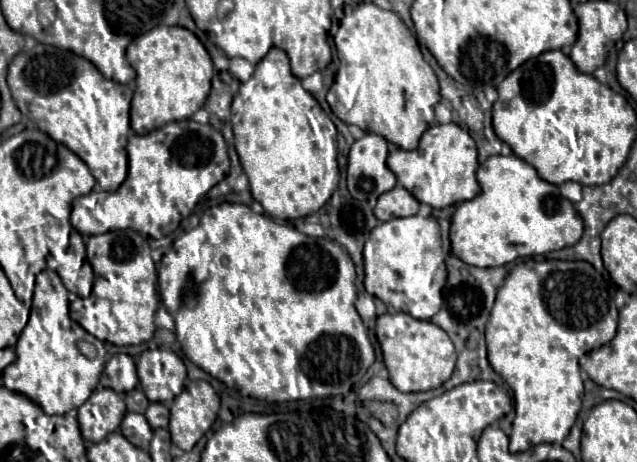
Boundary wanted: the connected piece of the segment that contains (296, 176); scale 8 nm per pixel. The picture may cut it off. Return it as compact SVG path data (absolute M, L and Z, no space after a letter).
M272 48L256 64L252 78L240 84L238 94L231 104L231 114L234 146L250 180L252 198L260 202L272 218L280 220L296 220L318 212L338 187L340 168L337 162L336 126L316 98L302 90L300 80L290 70L290 62L284 50Z

